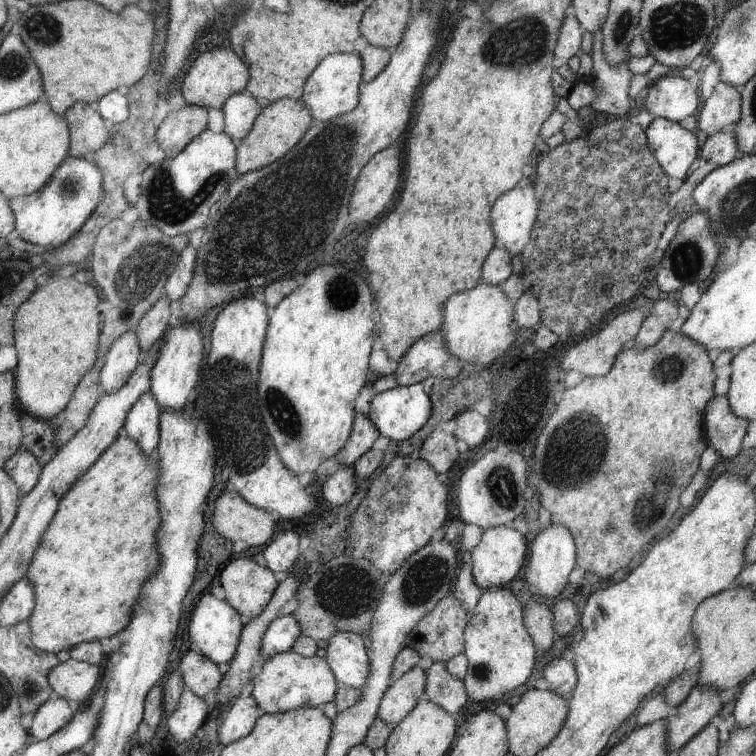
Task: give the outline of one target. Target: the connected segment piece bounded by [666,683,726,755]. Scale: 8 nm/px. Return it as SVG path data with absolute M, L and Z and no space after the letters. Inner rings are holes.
M698 683L692 688L686 700L678 706L678 712L666 718L667 725L667 746L673 755L677 753L689 740L692 740L703 728L710 724L712 718L720 714L720 710L726 707L720 699L720 692L710 685Z

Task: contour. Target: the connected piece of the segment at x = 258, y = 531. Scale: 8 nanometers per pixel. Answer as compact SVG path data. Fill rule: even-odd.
M236 490L222 492L218 496L215 495L211 504L210 519L219 535L233 543L237 540L247 542L251 550L256 548L256 546L264 546L272 538L272 534L274 534L274 520L272 520L272 516L259 507L254 508L254 505L244 499Z

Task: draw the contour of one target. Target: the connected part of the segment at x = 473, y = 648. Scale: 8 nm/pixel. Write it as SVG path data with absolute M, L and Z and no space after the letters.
M510 589L483 591L479 604L470 612L466 625L465 647L463 653L467 656L468 672L464 677L467 694L476 702L488 702L496 696L502 696L508 688L522 686L536 664L536 647L530 632L526 632L522 624L522 606L514 598Z

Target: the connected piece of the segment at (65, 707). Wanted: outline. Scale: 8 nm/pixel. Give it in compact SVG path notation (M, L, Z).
M53 696L37 708L30 726L32 736L36 740L41 741L51 737L72 720L75 714L68 701L68 699Z

